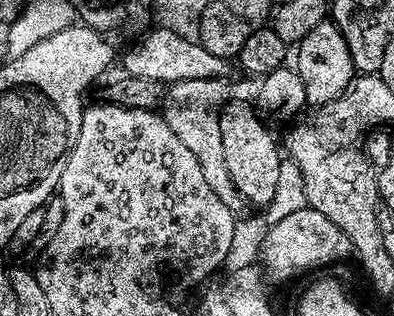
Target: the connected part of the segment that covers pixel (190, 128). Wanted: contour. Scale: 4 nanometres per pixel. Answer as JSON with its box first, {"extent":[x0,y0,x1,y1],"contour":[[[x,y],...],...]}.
{"extent":[162,78,242,212],"contour":[[[224,78],[210,80],[186,80],[175,83],[167,91],[166,101],[162,106],[162,113],[166,124],[170,124],[170,132],[194,152],[194,160],[202,168],[202,176],[206,176],[206,184],[210,184],[214,196],[226,204],[233,212],[239,211],[242,206],[240,193],[234,188],[230,176],[226,172],[226,160],[222,156],[222,132],[220,131],[220,116],[230,101],[227,81]]]}

